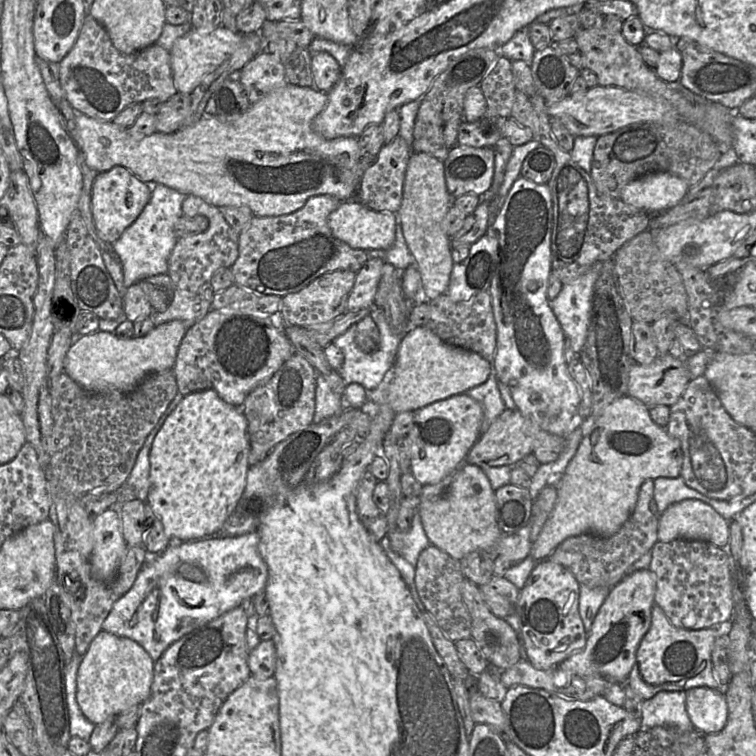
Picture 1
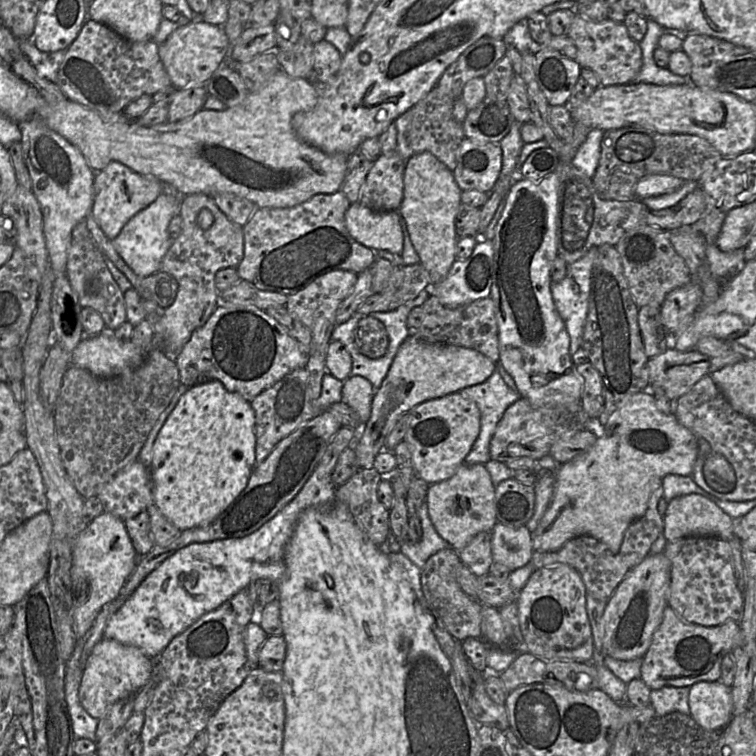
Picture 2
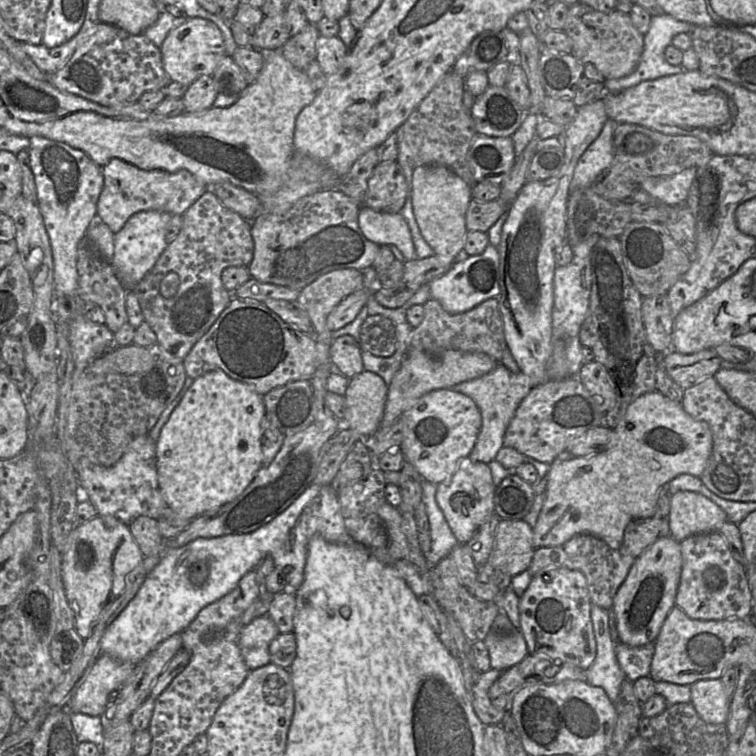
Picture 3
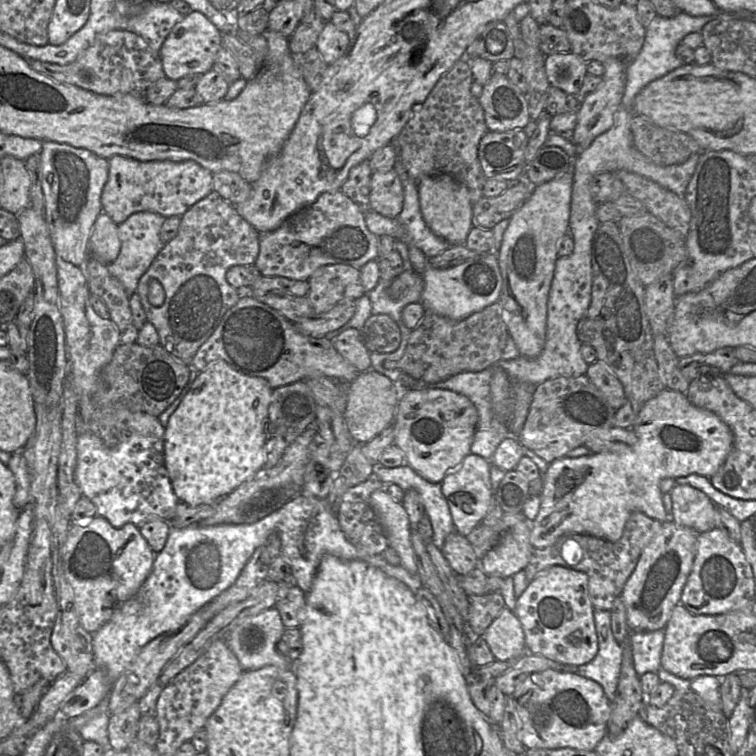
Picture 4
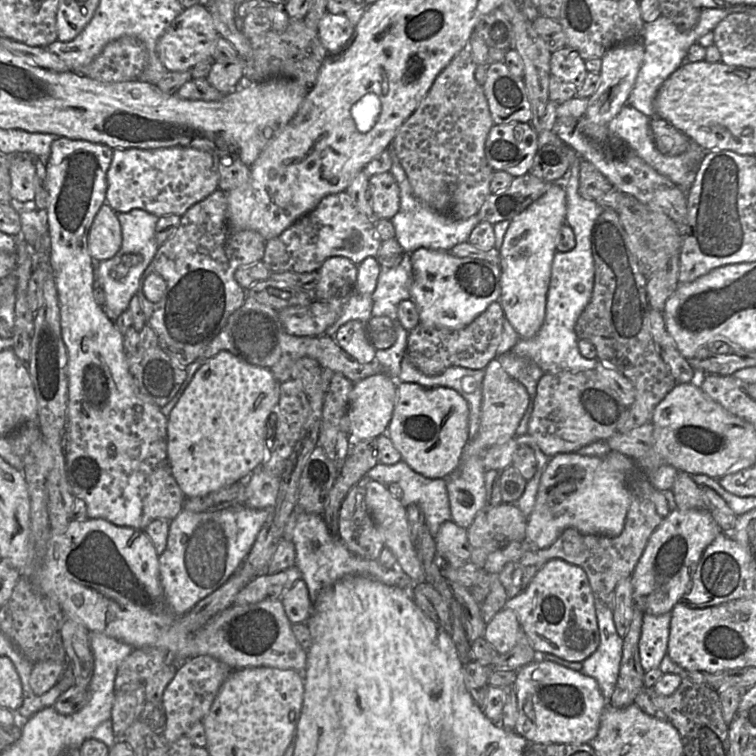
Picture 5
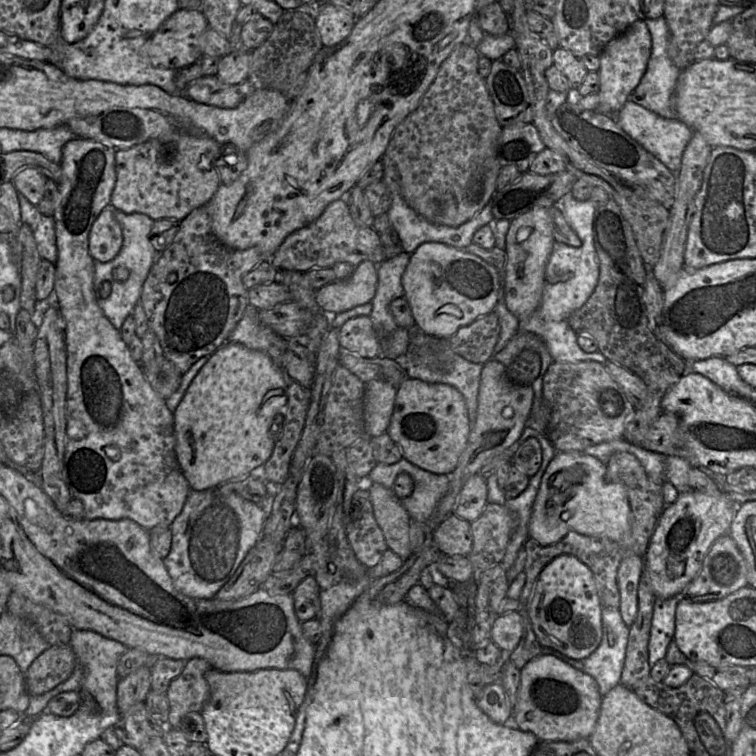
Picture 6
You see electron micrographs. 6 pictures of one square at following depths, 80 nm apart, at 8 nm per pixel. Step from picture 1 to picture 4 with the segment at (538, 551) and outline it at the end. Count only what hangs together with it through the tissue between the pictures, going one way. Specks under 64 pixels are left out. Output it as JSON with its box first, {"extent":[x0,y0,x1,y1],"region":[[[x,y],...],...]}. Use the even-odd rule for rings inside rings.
{"extent":[530,390,733,549],"region":[[[663,390],[657,396],[650,399],[642,407],[632,430],[637,436],[636,444],[628,451],[625,452],[604,452],[600,454],[589,454],[578,458],[570,458],[564,456],[554,460],[549,464],[548,470],[543,476],[542,492],[541,492],[541,505],[539,512],[531,524],[530,542],[534,548],[544,549],[556,543],[561,537],[567,534],[588,534],[597,538],[607,540],[609,542],[617,542],[623,535],[625,525],[633,512],[642,512],[646,516],[658,520],[661,523],[668,522],[670,517],[666,514],[662,496],[663,493],[660,489],[660,482],[665,478],[682,478],[691,474],[697,474],[710,478],[725,462],[728,454],[730,453],[733,445],[733,434],[729,427],[723,423],[718,416],[714,413],[695,407],[687,398],[686,394],[672,391]]]}

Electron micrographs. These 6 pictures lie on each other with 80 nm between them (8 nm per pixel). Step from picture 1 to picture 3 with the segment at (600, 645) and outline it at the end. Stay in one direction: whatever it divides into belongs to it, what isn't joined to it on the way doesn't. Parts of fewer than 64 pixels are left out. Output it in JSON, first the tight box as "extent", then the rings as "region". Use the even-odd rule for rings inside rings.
{"extent":[611,535,681,647],"region":[[[669,535],[658,537],[637,558],[617,591],[611,609],[616,619],[620,643],[638,647],[655,641],[668,613],[675,606],[681,570],[680,542]]]}

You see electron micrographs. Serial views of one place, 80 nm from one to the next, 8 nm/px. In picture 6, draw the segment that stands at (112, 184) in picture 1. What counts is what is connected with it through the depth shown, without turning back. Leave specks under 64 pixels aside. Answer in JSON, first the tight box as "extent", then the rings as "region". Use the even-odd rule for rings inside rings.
{"extent":[111,131,221,221],"region":[[[183,131],[115,150],[116,182],[111,207],[126,214],[141,213],[154,221],[183,220],[196,208],[204,207],[220,186],[217,170],[220,152],[221,145],[214,139]]]}

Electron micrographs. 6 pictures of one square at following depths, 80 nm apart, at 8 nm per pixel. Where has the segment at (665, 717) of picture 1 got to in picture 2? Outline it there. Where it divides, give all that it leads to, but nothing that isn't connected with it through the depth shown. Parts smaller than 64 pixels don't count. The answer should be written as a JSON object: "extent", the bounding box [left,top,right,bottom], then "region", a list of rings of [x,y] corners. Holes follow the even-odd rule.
{"extent":[650,686,690,717],"region":[[[664,686],[652,690],[650,694],[650,705],[655,710],[655,717],[662,717],[672,712],[680,712],[690,715],[689,697],[690,687]]]}

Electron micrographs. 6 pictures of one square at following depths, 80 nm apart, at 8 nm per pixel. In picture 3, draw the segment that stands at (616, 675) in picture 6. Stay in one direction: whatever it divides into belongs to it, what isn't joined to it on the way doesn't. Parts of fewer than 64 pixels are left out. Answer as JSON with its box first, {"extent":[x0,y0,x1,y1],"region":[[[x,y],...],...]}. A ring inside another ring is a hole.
{"extent":[585,605,626,704],"region":[[[591,605],[597,652],[594,662],[585,670],[586,681],[592,686],[602,687],[615,704],[626,677],[616,657],[615,642],[609,627],[610,611]]]}

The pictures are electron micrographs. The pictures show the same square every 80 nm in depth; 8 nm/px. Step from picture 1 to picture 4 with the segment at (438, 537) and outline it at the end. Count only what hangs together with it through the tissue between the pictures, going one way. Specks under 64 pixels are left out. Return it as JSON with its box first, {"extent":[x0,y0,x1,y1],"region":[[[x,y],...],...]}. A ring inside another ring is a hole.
{"extent":[441,453,494,537],"region":[[[469,453],[462,463],[449,472],[441,483],[442,493],[449,505],[453,524],[459,534],[467,537],[486,517],[494,491],[490,481],[490,461]]]}

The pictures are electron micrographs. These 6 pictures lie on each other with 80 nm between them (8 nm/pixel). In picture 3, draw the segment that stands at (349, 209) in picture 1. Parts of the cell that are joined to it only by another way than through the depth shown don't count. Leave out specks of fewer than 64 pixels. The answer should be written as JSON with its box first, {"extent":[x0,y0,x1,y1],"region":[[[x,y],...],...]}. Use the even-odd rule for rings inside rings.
{"extent":[358,206,418,261],"region":[[[361,206],[358,225],[363,235],[379,246],[396,246],[407,261],[418,259],[407,222],[400,213],[386,213]]]}

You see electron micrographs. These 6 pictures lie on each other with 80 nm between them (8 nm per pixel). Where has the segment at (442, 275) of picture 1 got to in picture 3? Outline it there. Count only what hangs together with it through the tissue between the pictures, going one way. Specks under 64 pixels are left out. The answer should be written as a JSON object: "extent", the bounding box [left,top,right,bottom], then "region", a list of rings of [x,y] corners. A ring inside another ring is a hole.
{"extent":[410,165,472,264],"region":[[[424,165],[413,169],[410,195],[415,220],[434,255],[445,257],[451,264],[463,253],[468,232],[466,213],[472,200],[471,188],[461,177],[444,166]]]}

